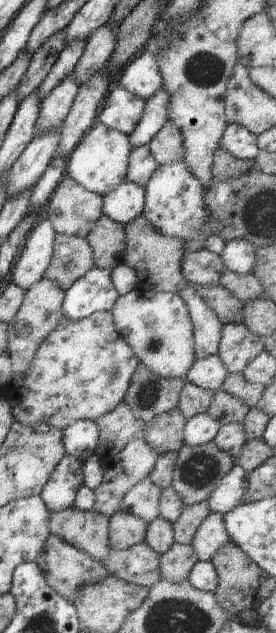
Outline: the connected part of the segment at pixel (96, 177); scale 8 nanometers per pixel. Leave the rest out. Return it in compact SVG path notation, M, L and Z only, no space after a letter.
M95 122L68 156L65 176L75 180L88 191L104 197L126 180L131 149L132 146L126 134L109 128L103 123Z

